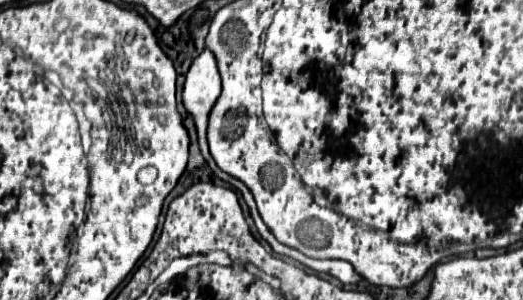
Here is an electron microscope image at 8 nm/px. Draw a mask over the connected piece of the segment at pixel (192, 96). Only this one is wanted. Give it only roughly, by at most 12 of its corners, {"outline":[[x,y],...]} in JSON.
{"outline":[[203,50],[191,64],[183,104],[205,122],[221,92],[217,60]]}

